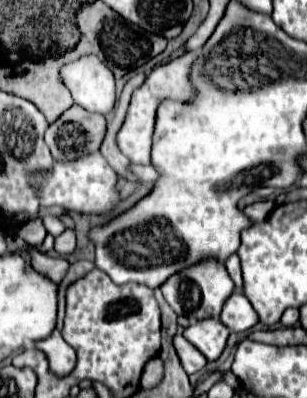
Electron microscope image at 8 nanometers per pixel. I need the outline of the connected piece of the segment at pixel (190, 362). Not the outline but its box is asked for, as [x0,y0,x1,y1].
[174,334,206,374]

